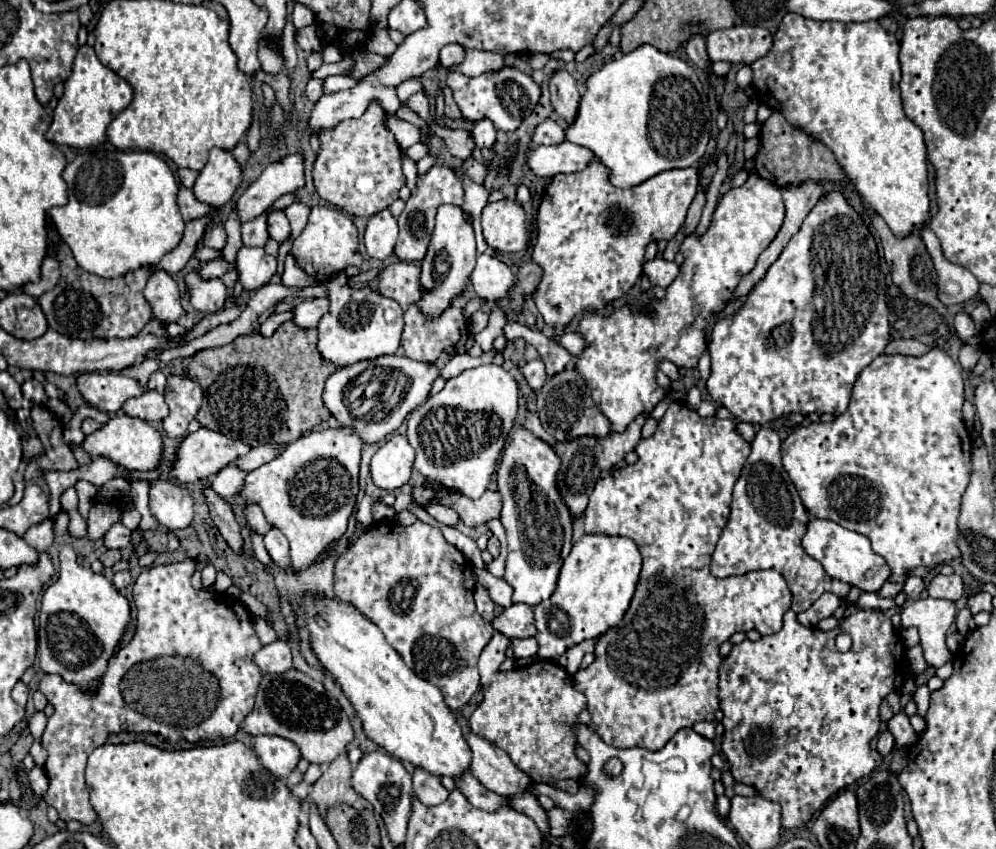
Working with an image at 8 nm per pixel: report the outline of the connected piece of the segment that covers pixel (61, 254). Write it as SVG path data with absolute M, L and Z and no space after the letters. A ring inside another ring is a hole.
M66 243L60 245L56 259L60 261L60 269L62 269L62 279L60 283L44 293L38 303L46 315L48 327L68 335L70 339L114 339L114 337L134 337L142 331L142 327L152 319L152 309L150 305L144 301L142 289L150 277L148 269L136 269L130 271L122 277L114 277L114 279L100 279L94 277L86 271L82 271L82 267L78 267L70 247Z

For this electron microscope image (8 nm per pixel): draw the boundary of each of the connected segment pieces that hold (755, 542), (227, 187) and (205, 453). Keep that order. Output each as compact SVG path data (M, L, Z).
M760 429L752 441L752 453L742 469L742 475L738 483L734 485L734 501L732 501L732 513L728 519L728 525L716 545L716 551L712 555L712 575L716 577L730 577L730 575L744 575L748 571L758 571L758 569L776 569L788 583L788 589L792 593L792 611L802 613L812 607L812 603L822 595L831 592L838 597L844 597L850 590L847 583L832 579L824 567L816 559L812 559L804 549L802 549L802 537L806 533L806 525L810 521L810 515L806 507L800 501L800 495L790 481L782 459L780 459L780 437L772 429Z
M214 147L206 167L200 171L200 177L194 183L194 195L202 203L216 207L232 201L236 189L242 183L242 167L234 159L232 151Z
M200 427L194 433L188 433L182 443L176 449L176 461L170 469L171 477L180 481L181 484L192 483L196 479L206 479L210 475L214 475L216 471L220 471L224 465L228 465L230 461L234 461L236 457L248 453L250 447L242 441L234 441L230 437L224 437L222 433L216 433L212 429Z

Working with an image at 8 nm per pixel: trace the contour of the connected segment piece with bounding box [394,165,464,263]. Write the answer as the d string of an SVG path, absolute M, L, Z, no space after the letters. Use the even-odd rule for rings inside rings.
M440 165L432 167L426 173L426 177L418 179L416 185L418 185L418 193L406 201L406 207L404 207L402 215L398 217L400 235L398 235L396 249L394 249L394 253L402 261L412 261L412 263L422 261L424 255L426 255L426 249L428 249L428 243L430 243L430 235L432 235L432 229L434 229L434 215L436 215L438 205L442 205L442 203L462 205L462 199L464 199L462 183L460 183L460 179L454 175L454 171L450 167L440 167Z

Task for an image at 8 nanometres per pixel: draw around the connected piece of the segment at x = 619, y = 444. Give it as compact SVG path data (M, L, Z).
M640 415L626 427L624 433L610 433L604 439L598 439L598 437L578 437L574 441L556 443L552 447L556 451L556 455L560 457L560 461L562 461L560 475L556 477L556 487L560 487L560 495L564 495L564 505L568 507L568 511L570 511L570 515L574 519L582 517L582 513L584 513L584 509L588 505L588 497L592 495L594 483L598 481L600 473L612 469L616 463L620 463L626 457L626 453L636 449L636 443L640 441L640 429L642 429L644 421L646 421L646 417Z

